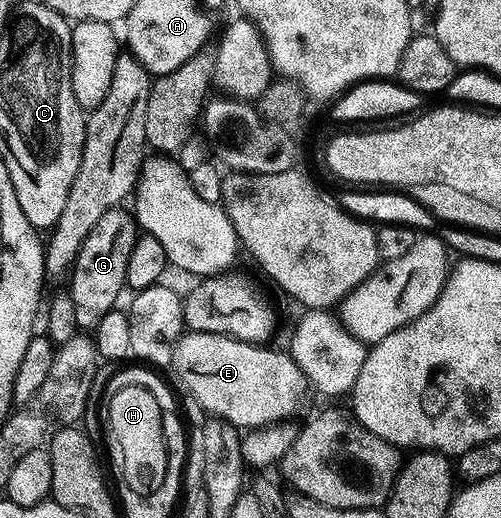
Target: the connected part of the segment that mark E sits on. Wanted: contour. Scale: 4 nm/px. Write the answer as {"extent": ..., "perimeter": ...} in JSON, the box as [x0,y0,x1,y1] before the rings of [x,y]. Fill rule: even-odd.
{"extent":[170,330,306,429],"perimeter":[[[185,330],[184,334],[172,344],[170,367],[171,370],[176,370],[181,388],[194,393],[194,397],[198,397],[198,401],[204,406],[205,412],[224,418],[241,429],[259,429],[287,418],[286,415],[295,409],[300,394],[303,393],[304,387],[306,388],[304,374],[292,360],[291,354],[279,355],[270,348],[268,345],[241,343],[229,335]]]}

